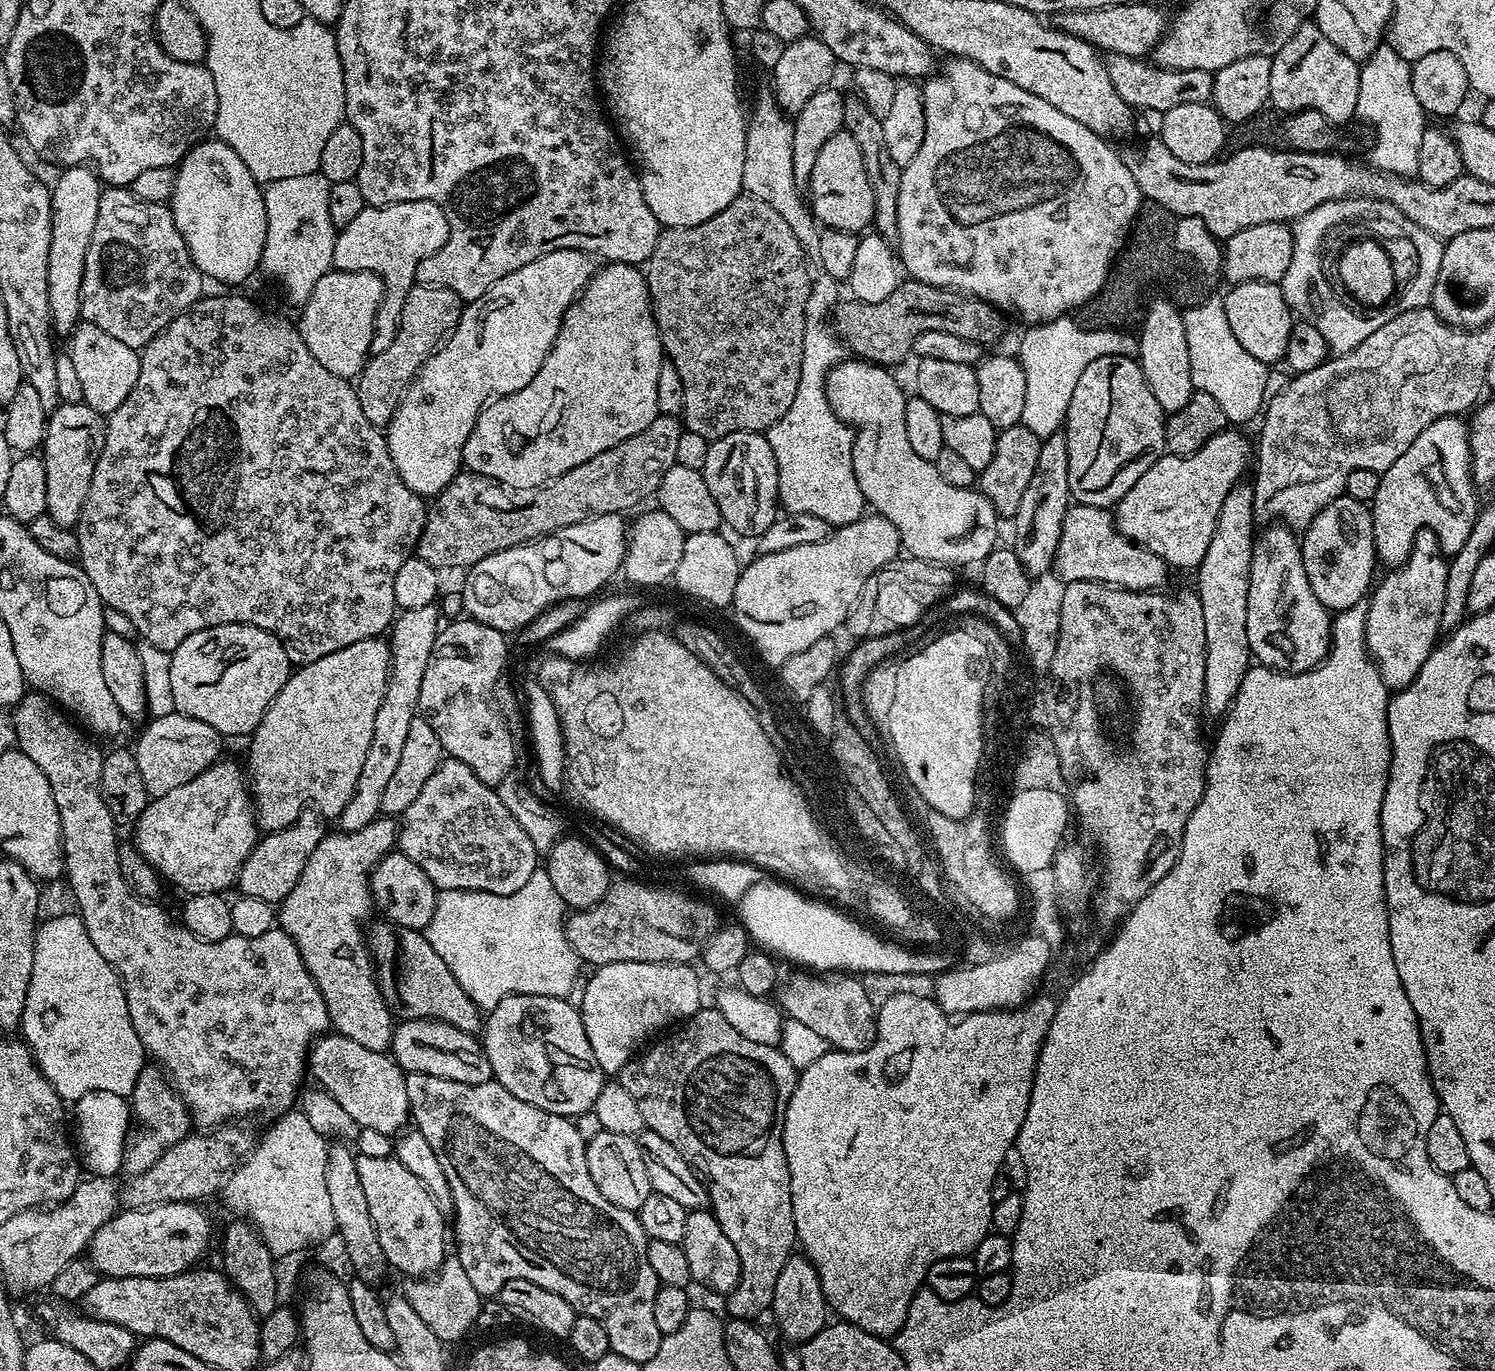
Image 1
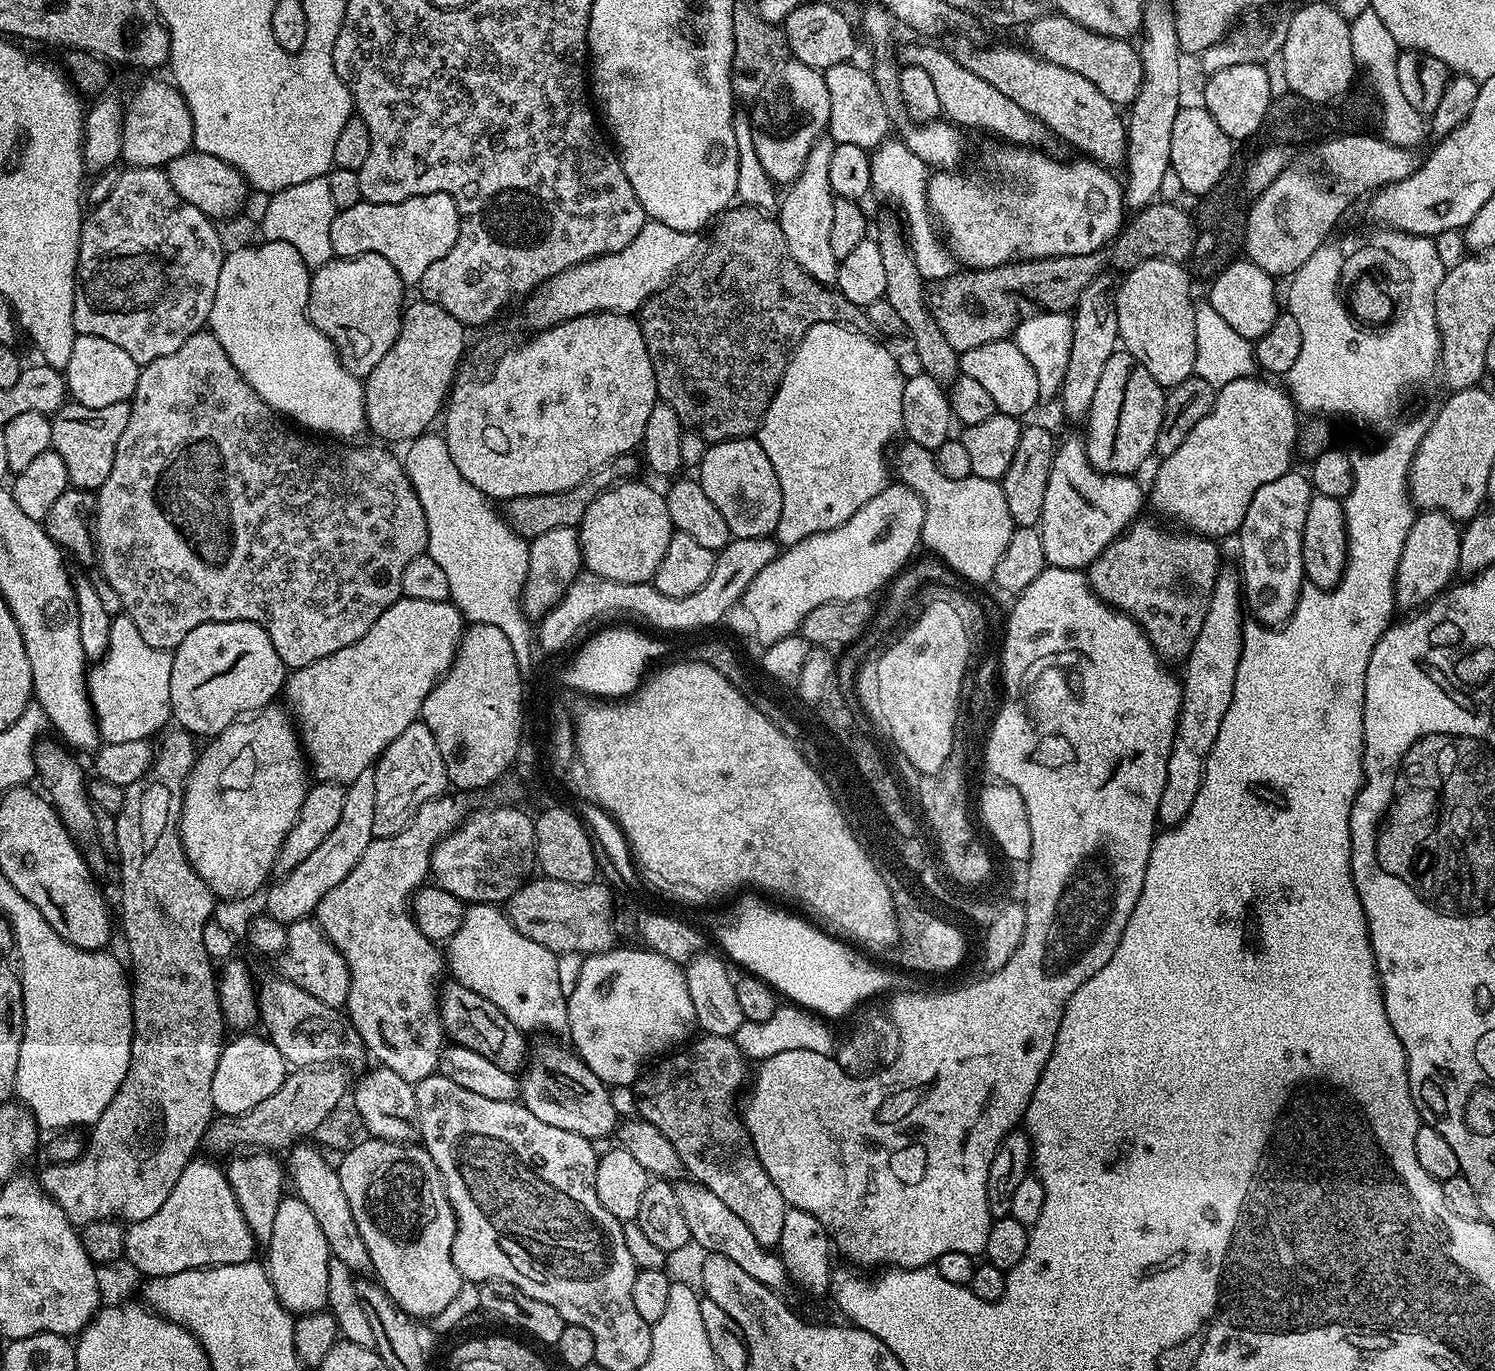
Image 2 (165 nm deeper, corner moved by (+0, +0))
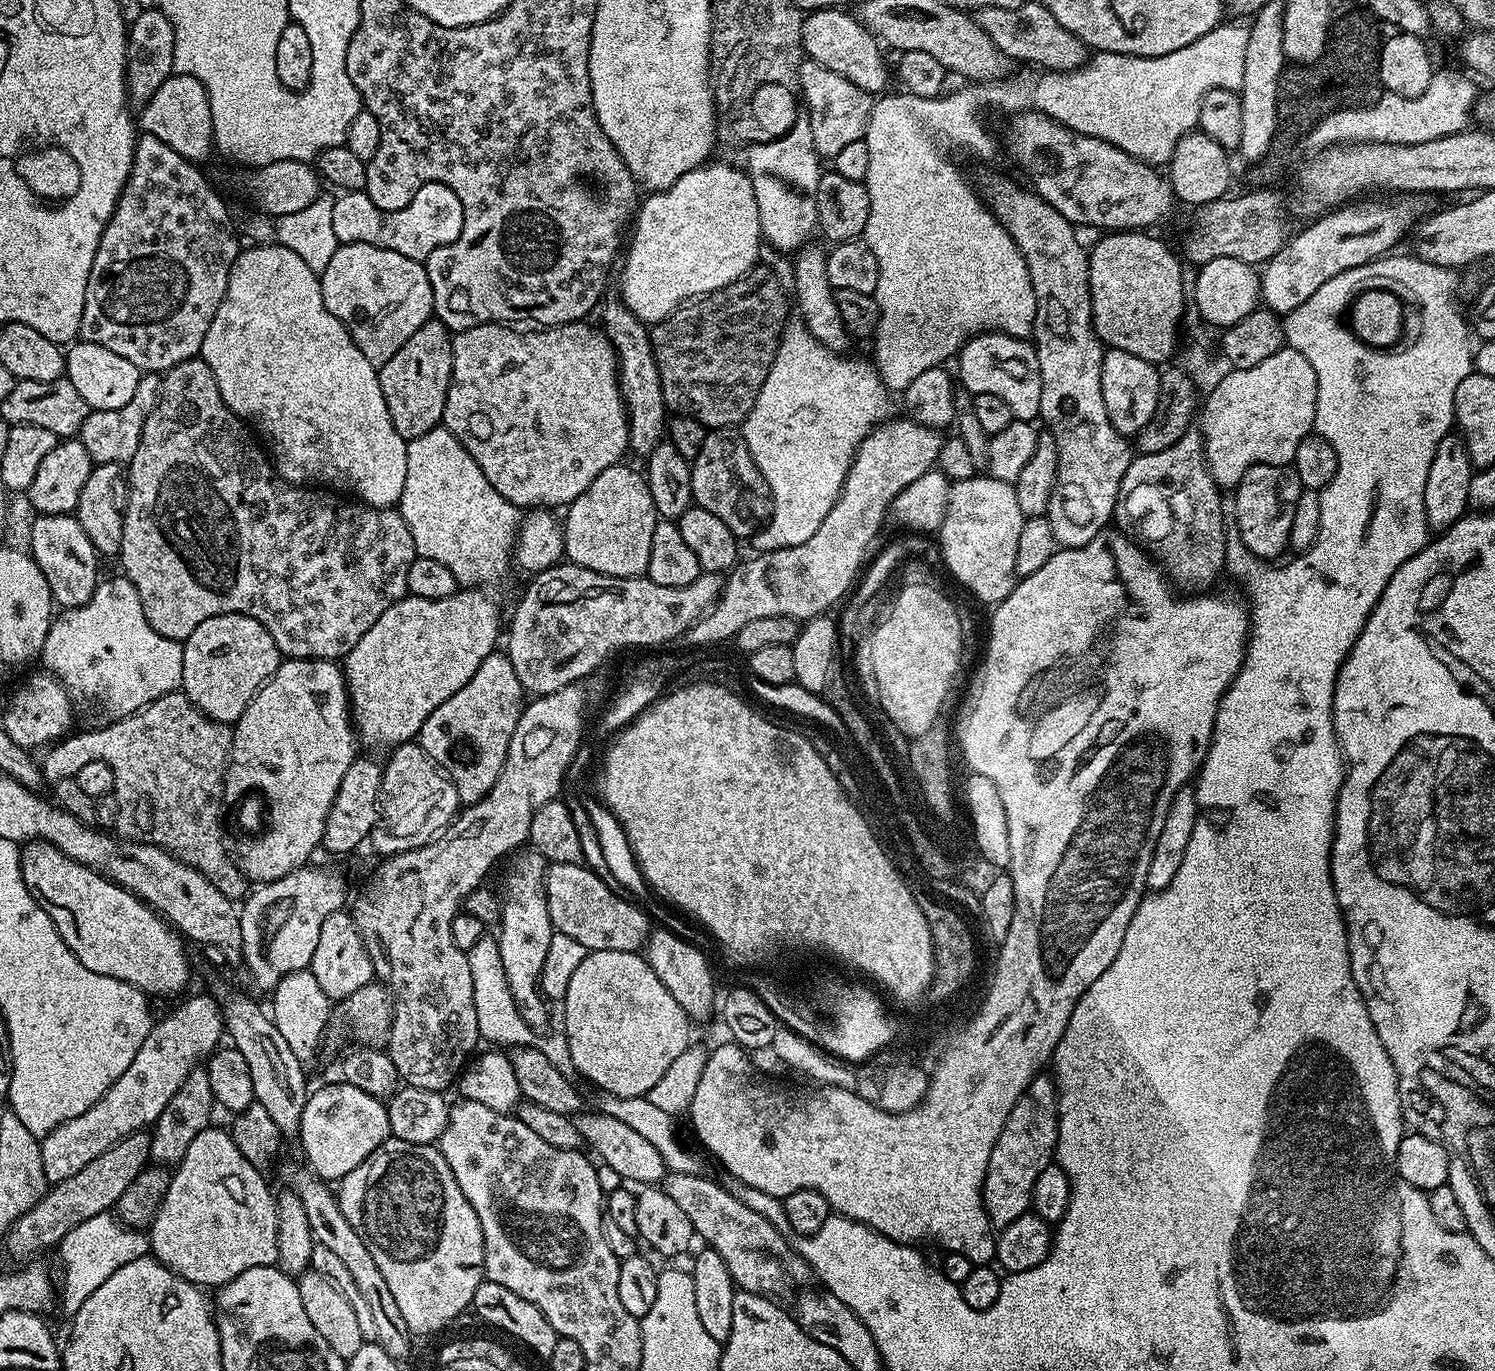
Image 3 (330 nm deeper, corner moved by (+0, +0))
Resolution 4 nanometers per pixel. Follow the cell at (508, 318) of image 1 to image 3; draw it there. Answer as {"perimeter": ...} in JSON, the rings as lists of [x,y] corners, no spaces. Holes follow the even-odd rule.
{"perimeter":[[[705,163],[703,166],[690,170],[674,182],[674,186],[664,188],[660,192],[652,192],[648,197],[643,197],[638,211],[634,216],[634,228],[636,224],[636,233],[632,236],[632,245],[628,248],[628,258],[624,262],[624,273],[620,276],[619,299],[626,305],[639,320],[651,326],[657,324],[659,320],[665,320],[672,312],[681,307],[682,302],[691,302],[699,297],[708,296],[712,292],[722,290],[730,286],[735,280],[741,280],[757,267],[756,259],[760,256],[760,244],[762,237],[760,234],[760,223],[758,222],[758,198],[754,198],[754,186],[752,177],[748,175],[743,167],[735,168],[732,164],[712,164]]]}

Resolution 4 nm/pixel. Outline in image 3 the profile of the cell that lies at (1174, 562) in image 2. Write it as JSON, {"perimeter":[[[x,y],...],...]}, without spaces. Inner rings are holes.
{"perimeter":[[[1190,430],[1182,434],[1170,450],[1140,454],[1130,462],[1116,499],[1114,524],[1124,535],[1135,540],[1177,585],[1192,588],[1188,590],[1208,590],[1220,572],[1222,576],[1230,556],[1230,537],[1223,529],[1221,499],[1221,489],[1210,474],[1204,457],[1204,437],[1199,431]]]}

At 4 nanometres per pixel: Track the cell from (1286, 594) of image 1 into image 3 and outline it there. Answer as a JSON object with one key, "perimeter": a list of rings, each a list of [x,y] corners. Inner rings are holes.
{"perimeter":[[[1255,464],[1240,479],[1234,489],[1237,502],[1237,524],[1242,545],[1253,556],[1269,558],[1280,556],[1290,544],[1290,530],[1294,522],[1294,510],[1302,489],[1295,468]]]}

